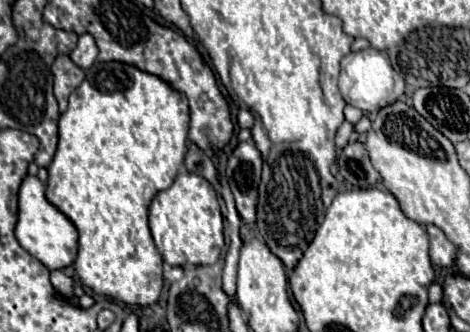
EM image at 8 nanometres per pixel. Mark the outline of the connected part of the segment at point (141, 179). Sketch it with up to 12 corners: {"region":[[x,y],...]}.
{"region":[[96,61],[46,197],[82,285],[152,305],[148,207],[188,151],[186,95]]}

